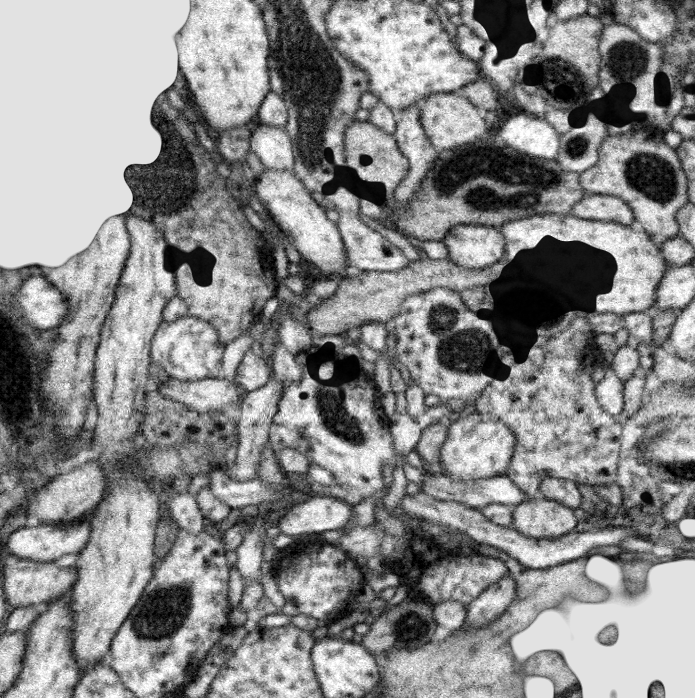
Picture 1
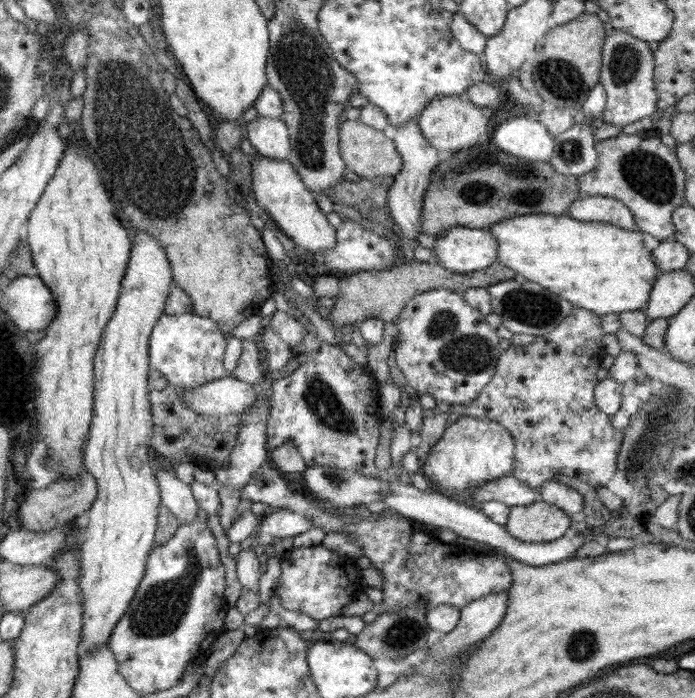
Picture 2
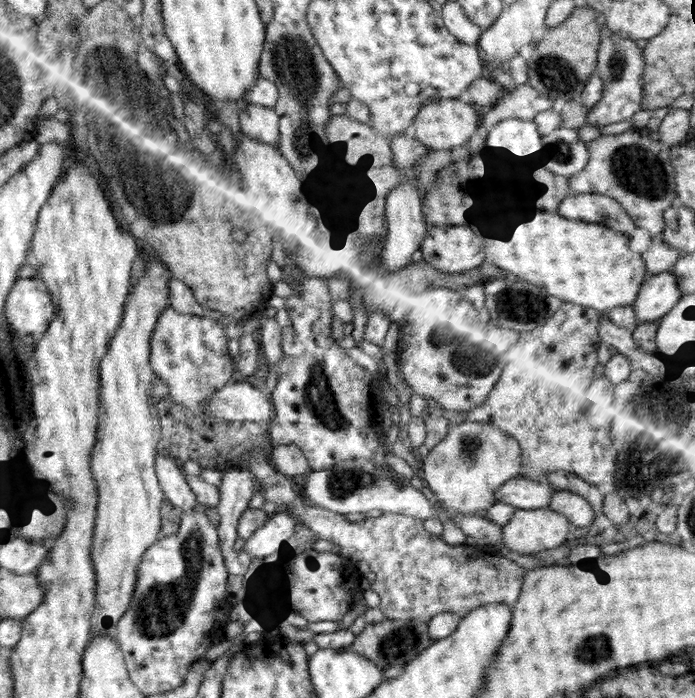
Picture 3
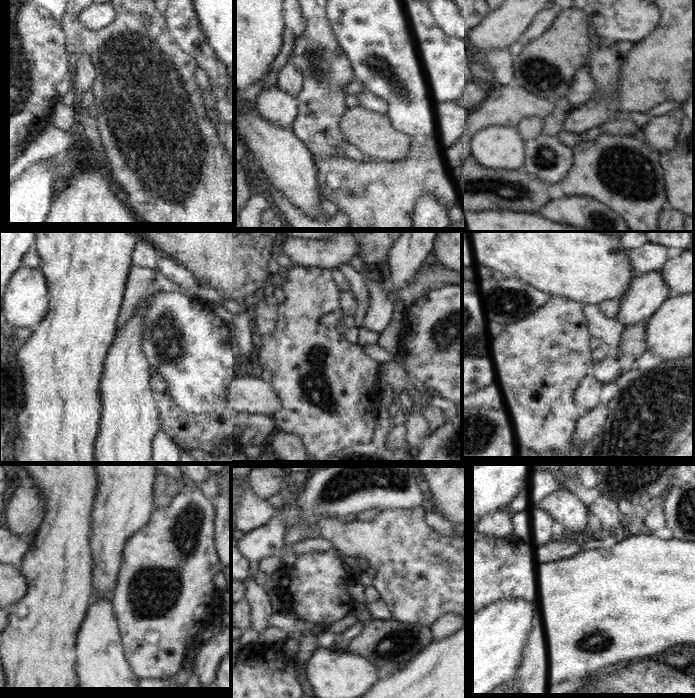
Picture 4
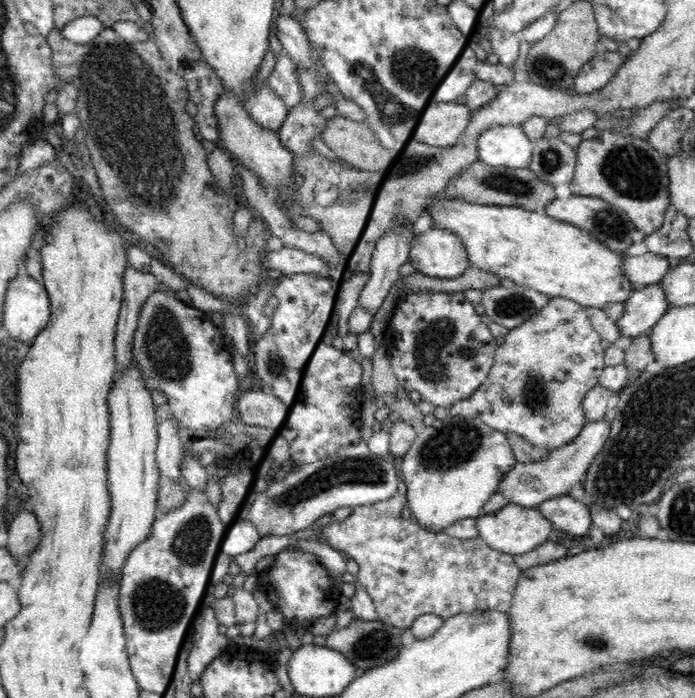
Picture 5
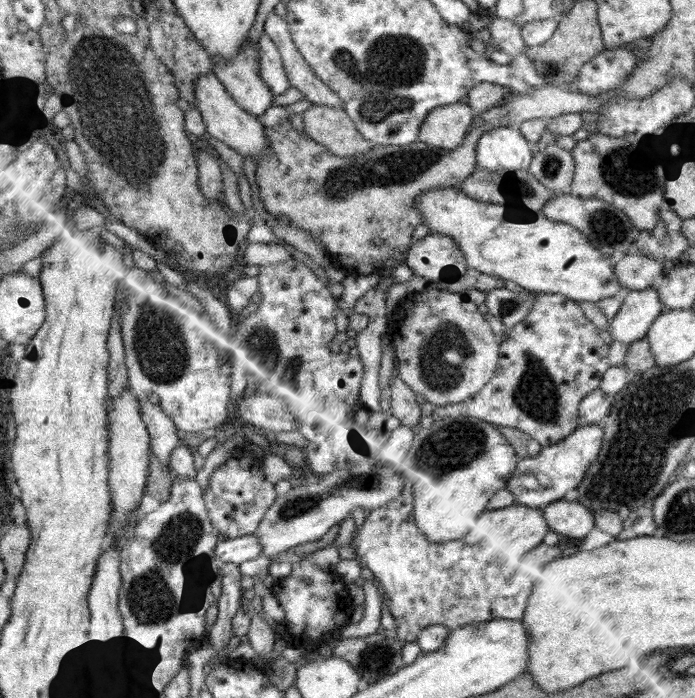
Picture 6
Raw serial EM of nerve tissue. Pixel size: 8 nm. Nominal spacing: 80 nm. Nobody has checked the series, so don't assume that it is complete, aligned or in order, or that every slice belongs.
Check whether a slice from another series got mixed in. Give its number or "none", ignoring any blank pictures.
none

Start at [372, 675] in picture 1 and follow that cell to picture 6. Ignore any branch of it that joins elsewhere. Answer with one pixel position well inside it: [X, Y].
[327, 682]

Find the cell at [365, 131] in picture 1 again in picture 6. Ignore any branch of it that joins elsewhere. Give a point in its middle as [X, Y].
[328, 126]

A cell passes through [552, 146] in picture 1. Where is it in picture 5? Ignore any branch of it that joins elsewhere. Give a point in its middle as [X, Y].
[504, 147]

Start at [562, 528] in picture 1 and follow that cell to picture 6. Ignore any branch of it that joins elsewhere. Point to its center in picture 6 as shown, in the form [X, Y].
[516, 529]

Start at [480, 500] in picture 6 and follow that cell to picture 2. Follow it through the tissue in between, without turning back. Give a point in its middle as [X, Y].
[473, 450]

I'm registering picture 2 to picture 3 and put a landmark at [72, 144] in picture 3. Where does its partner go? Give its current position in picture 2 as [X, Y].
[67, 141]

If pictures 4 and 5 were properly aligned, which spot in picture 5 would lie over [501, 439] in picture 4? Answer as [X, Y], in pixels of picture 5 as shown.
[483, 449]

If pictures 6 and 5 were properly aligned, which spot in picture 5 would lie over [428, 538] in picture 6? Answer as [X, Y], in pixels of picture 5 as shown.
[417, 531]

